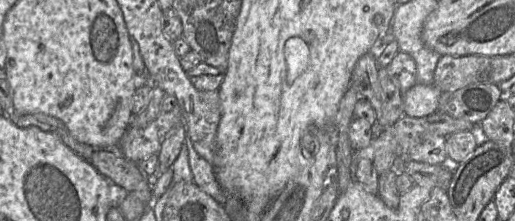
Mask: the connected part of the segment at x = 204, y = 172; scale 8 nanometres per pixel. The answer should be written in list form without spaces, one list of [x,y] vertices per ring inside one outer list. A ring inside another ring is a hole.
[[[187,133],[184,143],[188,149],[189,165],[193,174],[193,182],[221,205],[224,205],[228,195],[221,189],[217,182],[213,166],[195,151]]]

